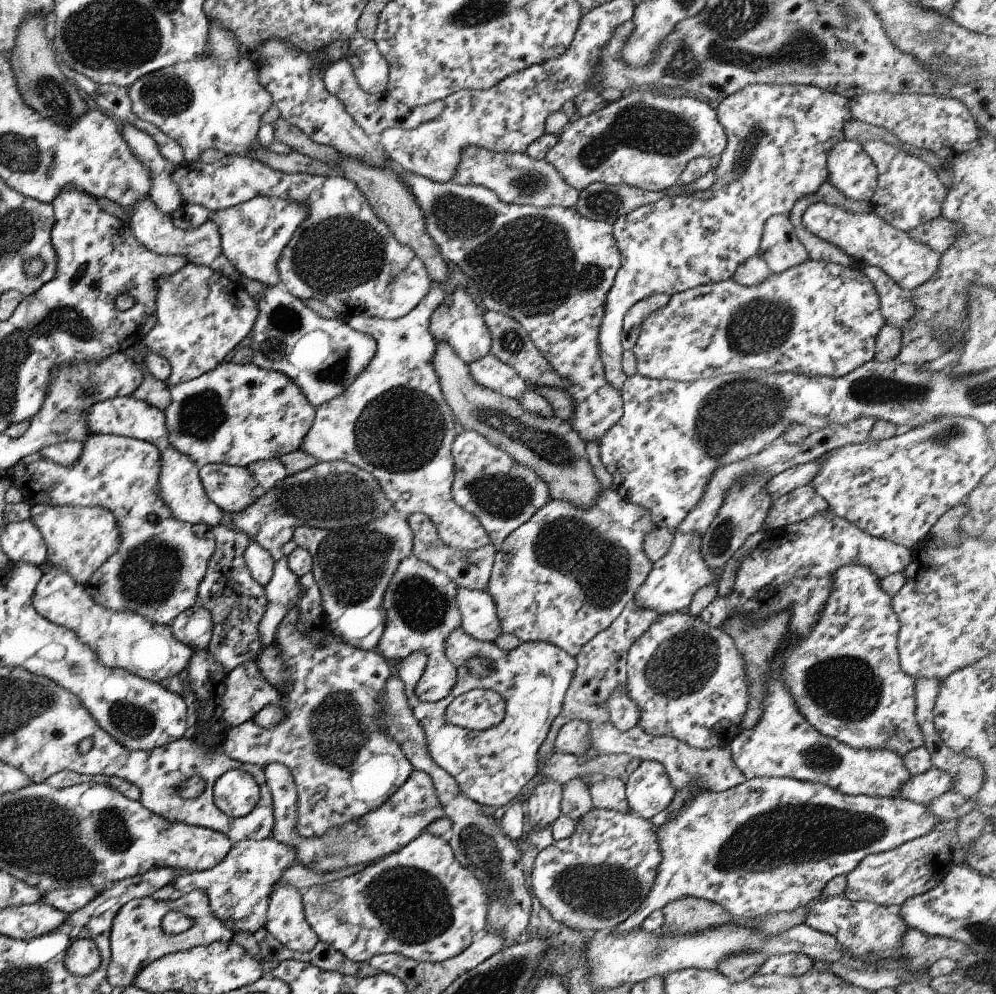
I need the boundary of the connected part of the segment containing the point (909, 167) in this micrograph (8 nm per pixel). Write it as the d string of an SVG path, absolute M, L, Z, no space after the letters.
M866 141L861 146L876 166L876 185L869 200L873 213L900 231L910 231L940 215L947 190L927 163L881 141Z

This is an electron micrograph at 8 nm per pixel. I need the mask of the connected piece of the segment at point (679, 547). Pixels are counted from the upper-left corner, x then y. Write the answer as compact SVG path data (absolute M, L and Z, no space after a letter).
M673 532L673 538L665 556L659 558L658 561L652 563L649 574L645 580L637 587L632 603L643 611L653 611L657 615L665 613L679 612L685 610L689 604L694 592L703 585L709 584L711 581L719 580L719 576L714 575L707 566L703 565L702 555L697 546L698 540L692 533Z

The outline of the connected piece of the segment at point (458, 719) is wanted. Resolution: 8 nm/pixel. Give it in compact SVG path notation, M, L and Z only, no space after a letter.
M470 689L447 704L443 720L468 730L486 730L499 724L503 714L501 696L491 690Z

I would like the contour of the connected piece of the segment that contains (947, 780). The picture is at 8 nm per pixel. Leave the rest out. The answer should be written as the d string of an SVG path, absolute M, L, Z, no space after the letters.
M932 767L924 774L910 776L910 780L900 789L899 796L927 806L935 798L951 790L952 779L947 772Z

